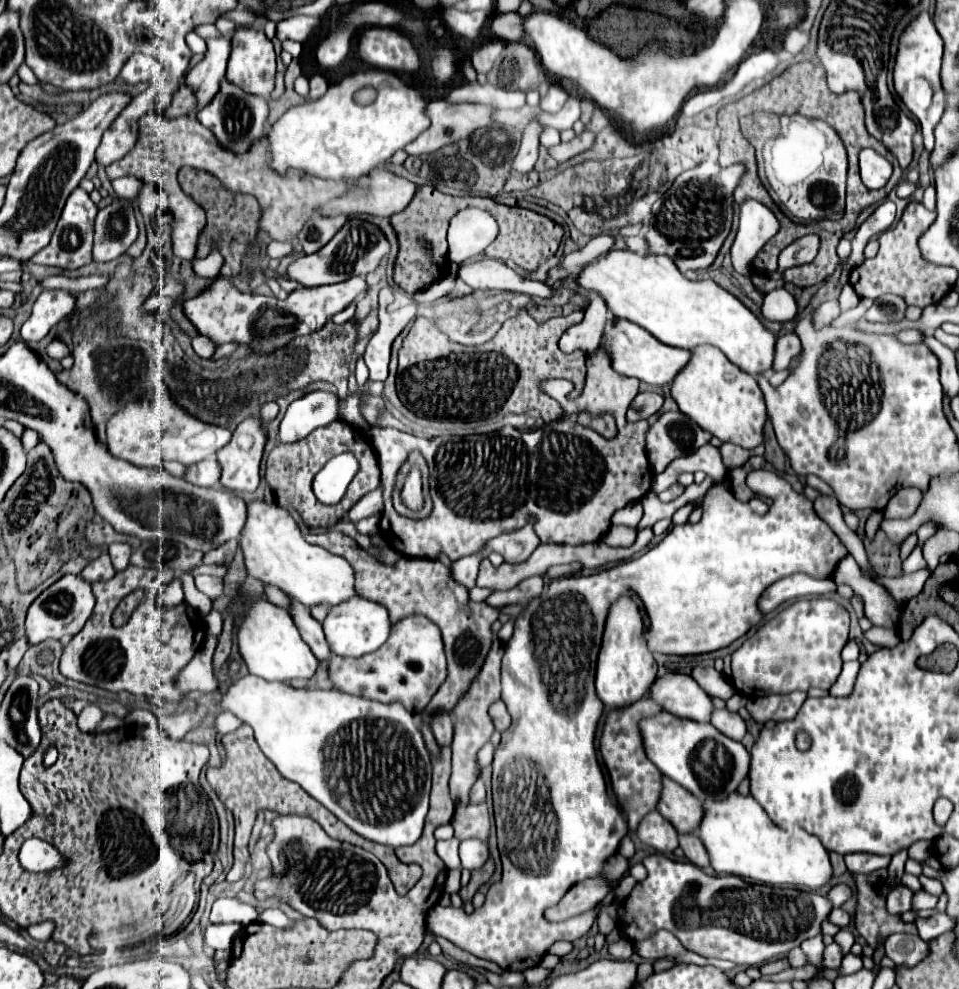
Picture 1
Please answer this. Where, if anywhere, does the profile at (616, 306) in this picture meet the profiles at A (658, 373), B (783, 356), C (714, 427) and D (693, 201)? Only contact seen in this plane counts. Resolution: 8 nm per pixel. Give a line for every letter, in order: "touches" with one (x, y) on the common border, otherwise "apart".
A: touches (649, 332)
B: touches (773, 355)
C: touches (726, 358)
D: touches (672, 261)

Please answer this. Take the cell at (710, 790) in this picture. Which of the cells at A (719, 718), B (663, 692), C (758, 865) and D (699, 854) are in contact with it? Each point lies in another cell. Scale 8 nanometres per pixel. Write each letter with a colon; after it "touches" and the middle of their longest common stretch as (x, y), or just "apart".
A: touches (722, 732)
B: touches (684, 717)
C: touches (720, 799)
D: apart

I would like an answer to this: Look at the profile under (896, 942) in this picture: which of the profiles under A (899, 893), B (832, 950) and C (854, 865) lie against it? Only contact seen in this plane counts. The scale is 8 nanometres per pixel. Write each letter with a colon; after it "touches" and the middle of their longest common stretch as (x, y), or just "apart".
A: apart
B: apart
C: apart

